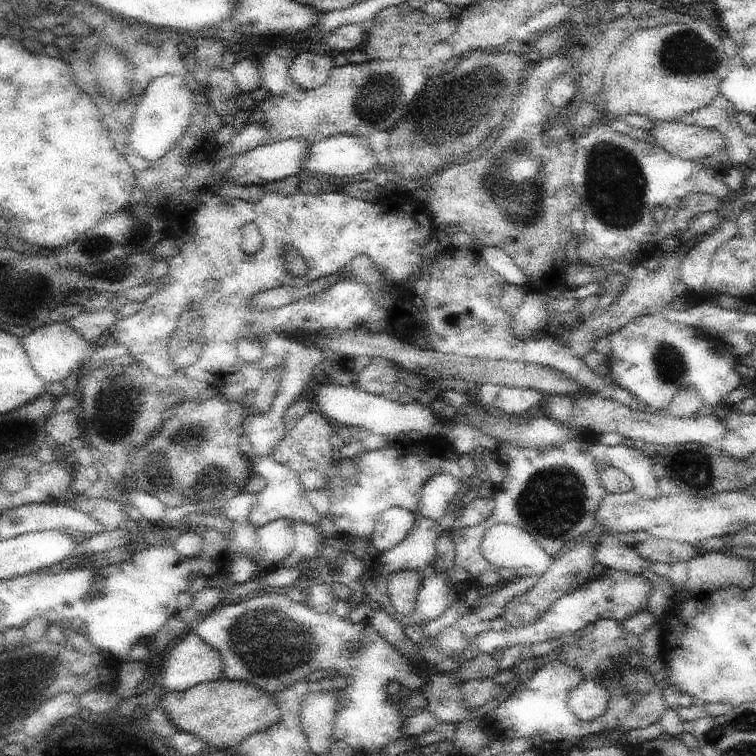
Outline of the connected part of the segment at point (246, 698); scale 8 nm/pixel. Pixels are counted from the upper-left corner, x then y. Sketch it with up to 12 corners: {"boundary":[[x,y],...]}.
{"boundary":[[226,677],[160,701],[177,731],[236,748],[281,719],[257,686]]}

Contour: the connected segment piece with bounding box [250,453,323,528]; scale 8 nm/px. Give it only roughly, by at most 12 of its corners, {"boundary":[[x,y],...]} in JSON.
{"boundary":[[253,454],[265,480],[250,520],[313,524],[323,516],[308,500],[299,474],[271,455]]}

